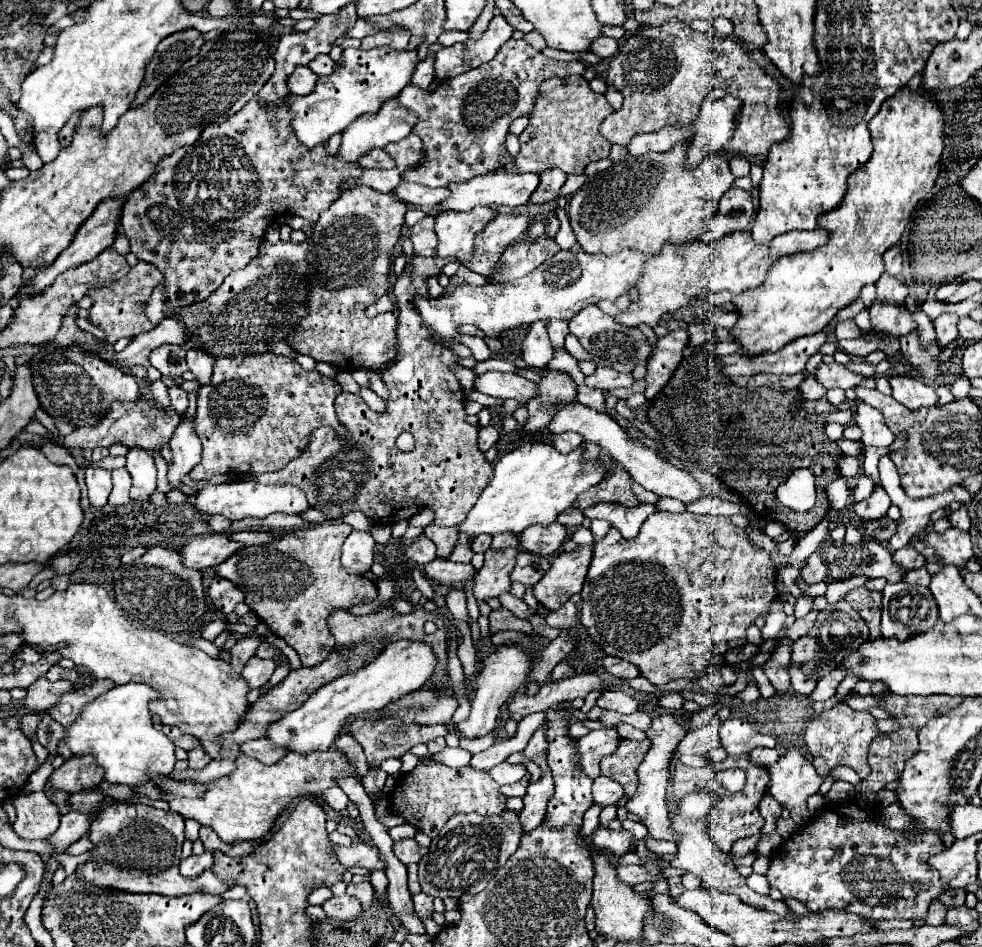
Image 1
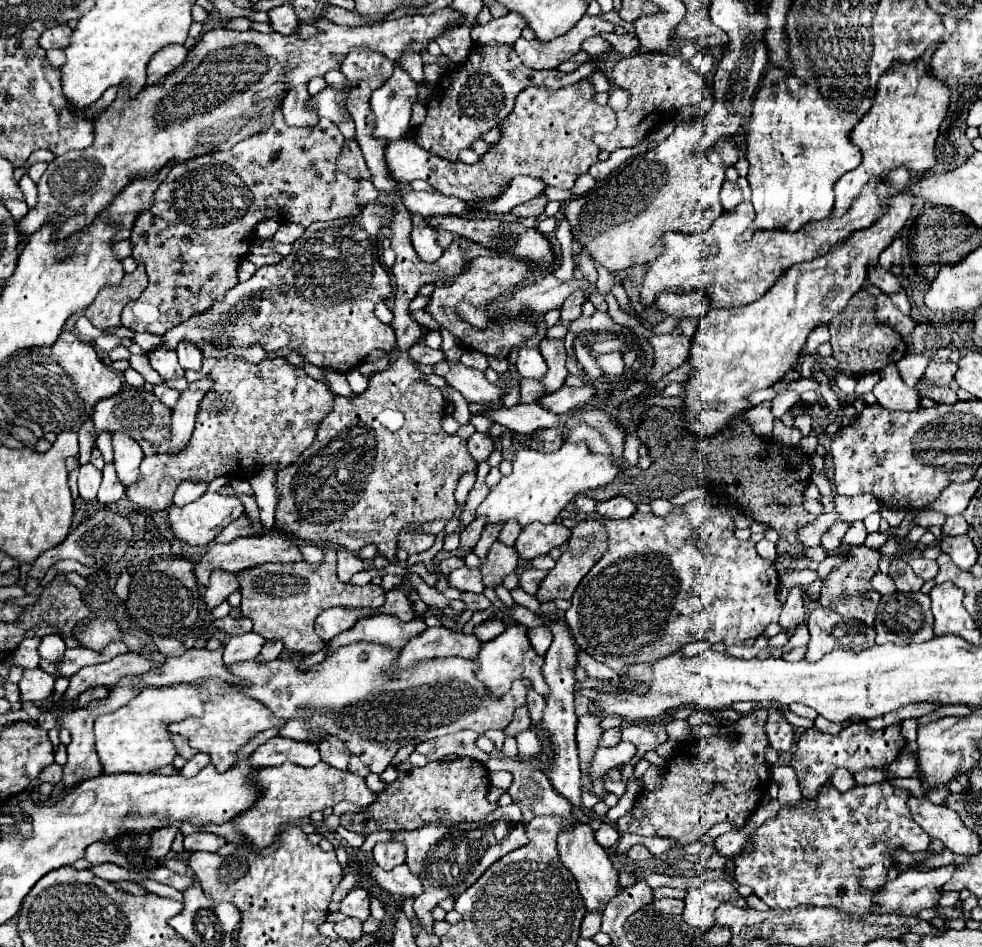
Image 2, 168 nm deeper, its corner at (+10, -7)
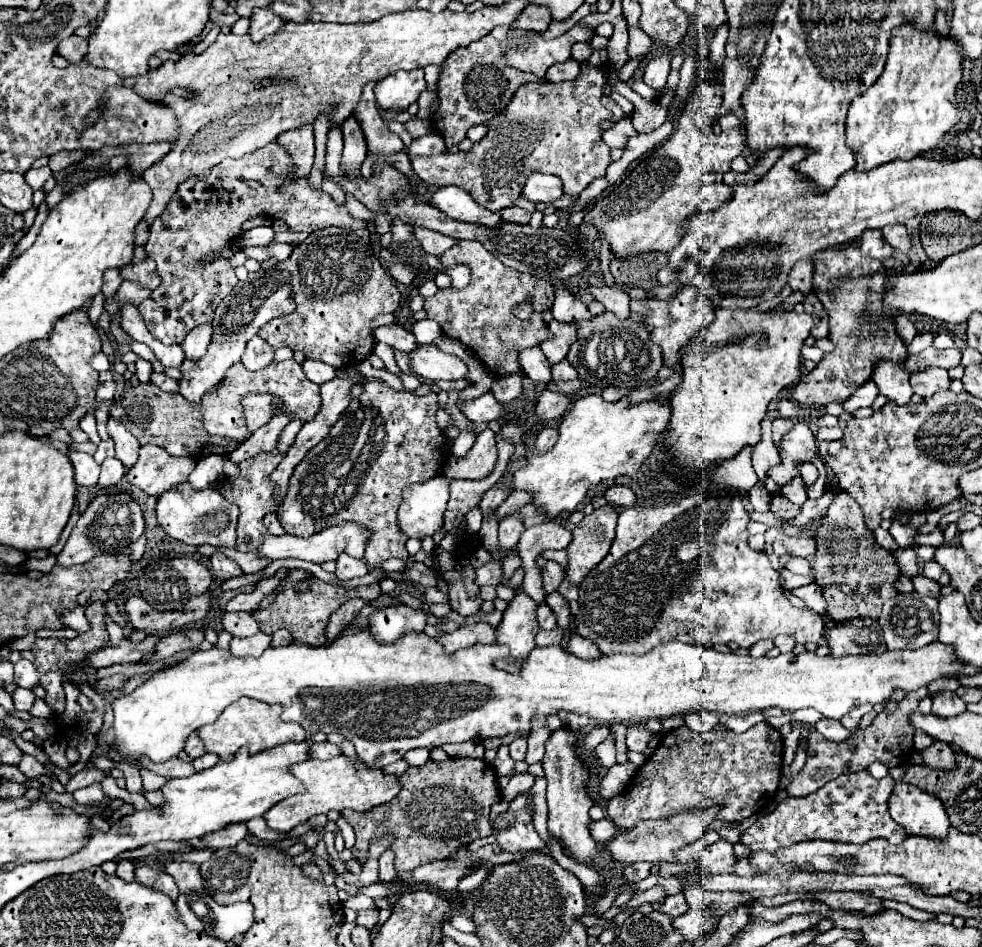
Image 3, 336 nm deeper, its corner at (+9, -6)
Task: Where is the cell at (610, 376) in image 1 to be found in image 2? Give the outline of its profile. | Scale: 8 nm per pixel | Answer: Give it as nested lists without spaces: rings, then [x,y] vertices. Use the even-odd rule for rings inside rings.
[[[562,386],[554,394],[546,394],[546,398],[540,398],[540,406],[546,406],[546,410],[552,410],[554,414],[566,414],[570,410],[588,404],[592,396],[594,396],[592,386],[582,386],[582,388]]]

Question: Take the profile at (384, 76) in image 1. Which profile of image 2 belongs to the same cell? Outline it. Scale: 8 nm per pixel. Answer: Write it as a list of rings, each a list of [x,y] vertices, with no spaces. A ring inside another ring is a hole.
[[[328,86],[328,88],[322,90],[318,96],[314,96],[310,102],[312,102],[312,106],[316,108],[316,112],[318,112],[320,118],[328,118],[328,120],[332,120],[334,124],[340,124],[340,122],[348,120],[350,114],[346,112],[344,106],[338,106],[336,96],[338,96],[338,92]]]

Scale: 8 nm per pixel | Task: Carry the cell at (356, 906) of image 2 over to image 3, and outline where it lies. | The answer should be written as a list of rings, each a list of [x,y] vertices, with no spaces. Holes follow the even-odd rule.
[[[371,907],[371,909],[363,909],[359,911],[357,915],[357,923],[367,927],[367,929],[373,929],[377,925],[377,915],[379,915],[379,909],[377,907]]]

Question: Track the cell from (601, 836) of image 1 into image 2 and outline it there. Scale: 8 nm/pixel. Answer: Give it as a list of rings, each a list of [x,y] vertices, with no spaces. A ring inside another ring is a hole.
[[[604,822],[604,824],[600,826],[600,830],[596,832],[596,842],[598,842],[600,846],[604,846],[606,850],[612,848],[612,846],[618,842],[618,838],[620,838],[620,832],[618,832],[616,826],[610,824],[610,822]]]

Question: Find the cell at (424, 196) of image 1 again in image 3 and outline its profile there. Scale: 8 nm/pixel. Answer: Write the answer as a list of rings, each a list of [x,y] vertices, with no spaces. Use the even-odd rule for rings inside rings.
[[[455,185],[437,189],[427,203],[435,205],[455,221],[467,221],[467,223],[477,223],[485,227],[495,227],[501,223],[501,217],[497,213],[491,213],[489,209],[477,205],[465,189],[459,189]]]

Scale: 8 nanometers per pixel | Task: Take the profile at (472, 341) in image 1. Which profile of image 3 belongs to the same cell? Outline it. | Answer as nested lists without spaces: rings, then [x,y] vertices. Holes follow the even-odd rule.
[[[427,318],[417,321],[412,326],[412,332],[415,336],[418,344],[429,345],[434,342],[434,340],[443,334],[441,327],[435,321]]]

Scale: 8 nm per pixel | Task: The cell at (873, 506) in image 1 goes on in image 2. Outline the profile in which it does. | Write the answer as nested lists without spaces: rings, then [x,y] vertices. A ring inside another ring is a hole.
[[[836,522],[828,532],[824,532],[824,534],[820,536],[820,546],[822,546],[826,552],[836,550],[836,548],[840,546],[844,534],[848,532],[848,528],[850,528],[850,522]]]

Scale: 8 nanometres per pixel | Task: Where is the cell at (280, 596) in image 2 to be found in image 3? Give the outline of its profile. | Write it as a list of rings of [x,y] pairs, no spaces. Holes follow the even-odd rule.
[[[291,569],[279,583],[279,591],[275,593],[275,599],[269,603],[269,607],[265,609],[257,609],[251,615],[255,617],[255,621],[259,623],[261,631],[265,631],[267,635],[275,633],[279,627],[285,627],[291,631],[293,641],[295,643],[305,643],[305,645],[325,645],[325,625],[329,621],[329,615],[333,611],[337,611],[345,601],[359,597],[365,601],[375,601],[381,595],[381,589],[377,583],[373,585],[365,585],[365,587],[355,587],[355,589],[345,589],[345,587],[335,587],[329,585],[317,577],[313,577],[313,573],[305,571],[305,569]]]

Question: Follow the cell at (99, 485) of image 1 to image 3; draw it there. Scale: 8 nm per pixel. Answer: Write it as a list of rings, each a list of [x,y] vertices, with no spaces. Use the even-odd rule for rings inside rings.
[[[69,451],[69,459],[71,459],[73,467],[75,467],[75,481],[77,481],[77,485],[83,485],[83,487],[97,485],[97,479],[99,479],[99,471],[101,469],[93,461],[91,455]]]

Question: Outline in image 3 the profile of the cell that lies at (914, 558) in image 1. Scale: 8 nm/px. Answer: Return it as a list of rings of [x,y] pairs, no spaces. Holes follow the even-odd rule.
[[[931,559],[931,561],[927,561],[923,565],[923,575],[929,577],[929,579],[933,579],[933,581],[937,581],[939,585],[949,585],[949,581],[951,581],[949,575],[947,575],[947,571],[943,571],[941,565],[935,559]]]

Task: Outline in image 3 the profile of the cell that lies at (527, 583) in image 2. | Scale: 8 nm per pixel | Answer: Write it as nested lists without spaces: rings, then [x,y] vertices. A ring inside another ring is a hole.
[[[547,561],[541,577],[543,577],[543,591],[545,591],[545,595],[551,595],[561,585],[561,581],[565,577],[565,571],[563,571],[563,567],[559,563]]]

